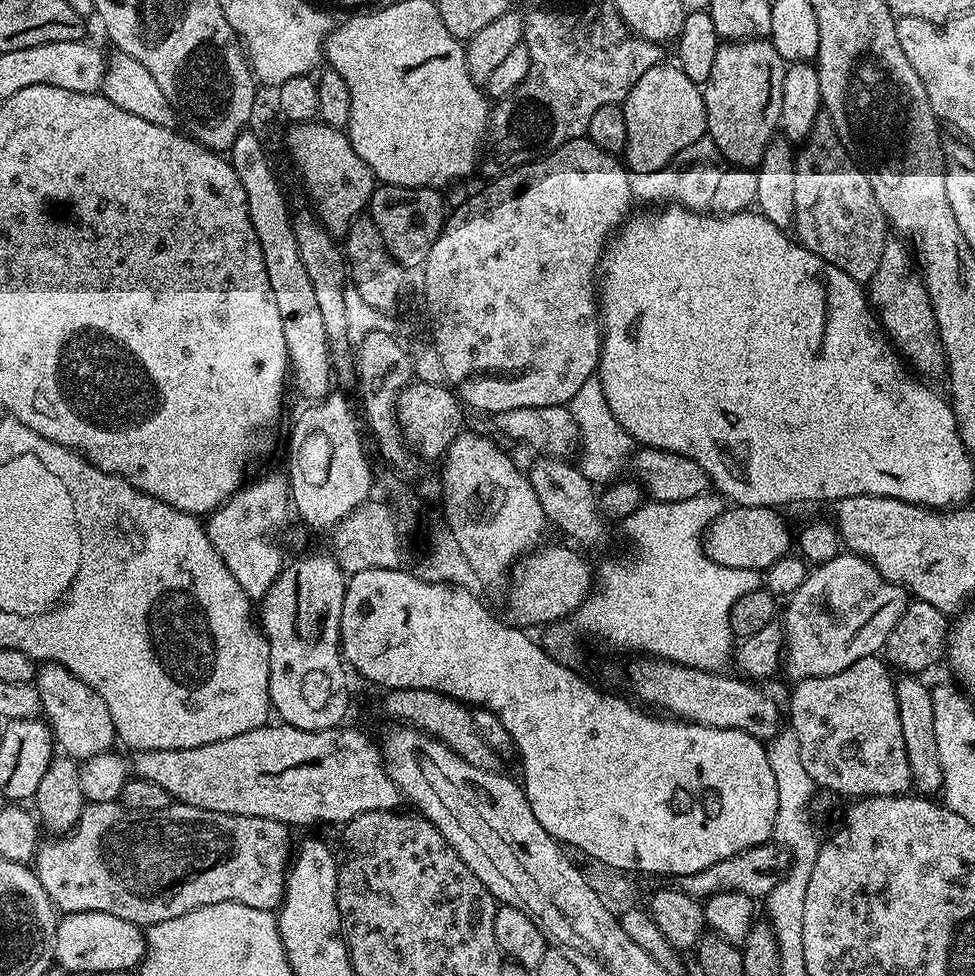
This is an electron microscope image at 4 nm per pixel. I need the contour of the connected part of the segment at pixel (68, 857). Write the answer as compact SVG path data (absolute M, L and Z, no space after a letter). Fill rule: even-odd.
M117 801L85 803L82 814L72 831L67 834L57 835L55 838L41 839L36 845L34 857L34 871L38 882L42 882L42 890L50 898L53 908L57 913L69 912L101 912L114 914L114 918L122 918L131 924L151 926L158 922L166 922L170 918L178 918L187 912L198 910L202 906L215 904L241 904L254 906L254 910L272 912L279 909L284 901L284 879L288 876L288 865L294 855L294 840L288 837L289 825L278 822L274 818L258 818L257 816L239 816L238 814L222 814L210 810L198 810L198 806L190 806L174 802L166 810L145 812L137 814L125 808Z

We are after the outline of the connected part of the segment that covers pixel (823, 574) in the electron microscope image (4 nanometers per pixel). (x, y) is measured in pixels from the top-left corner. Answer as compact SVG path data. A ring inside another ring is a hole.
M844 550L830 562L815 565L782 608L786 649L783 671L788 671L789 681L795 682L808 676L838 674L862 658L877 655L909 603L908 593L884 579L864 556Z

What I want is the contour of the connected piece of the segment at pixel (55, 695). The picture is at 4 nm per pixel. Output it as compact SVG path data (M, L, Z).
M55 662L39 665L34 681L38 690L43 719L46 721L59 751L77 762L93 758L96 754L109 751L117 743L114 718L106 710L106 702L82 678L78 678L66 666Z

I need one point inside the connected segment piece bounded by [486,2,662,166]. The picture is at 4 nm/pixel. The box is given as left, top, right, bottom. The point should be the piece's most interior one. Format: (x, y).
(580, 61)

